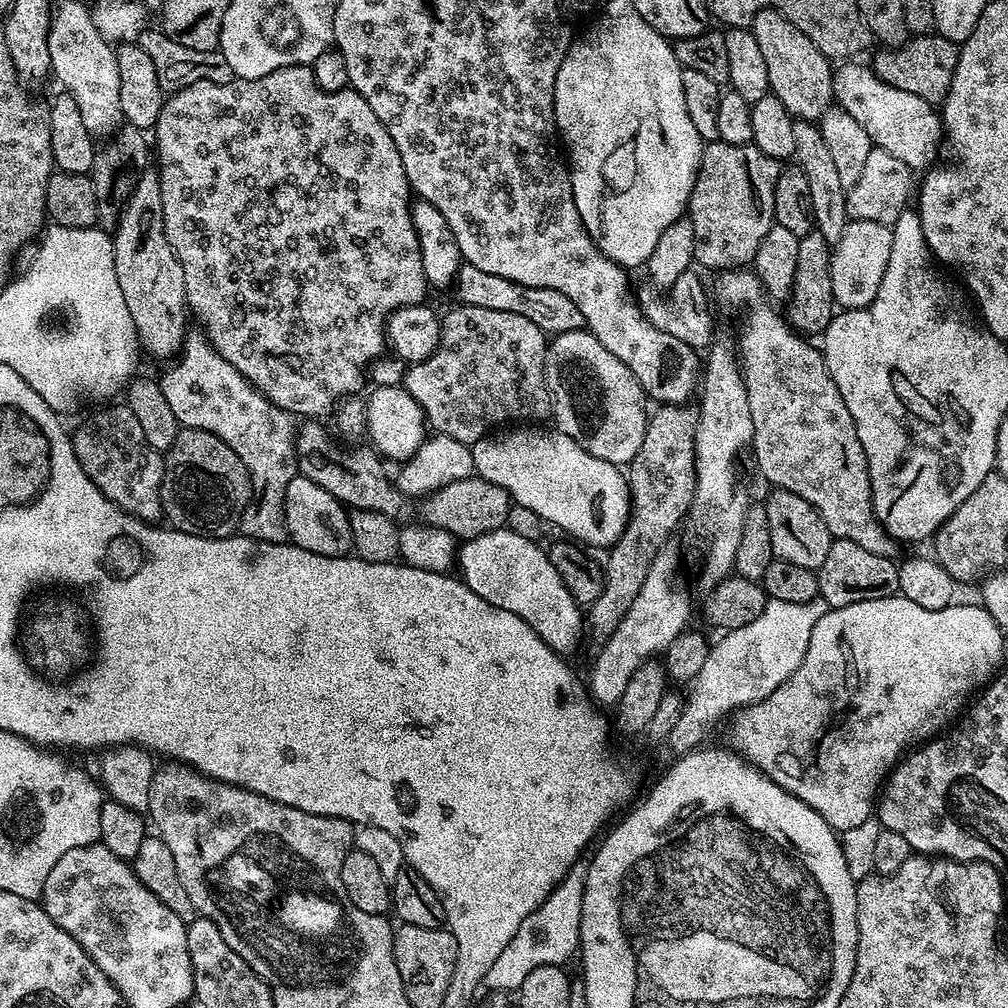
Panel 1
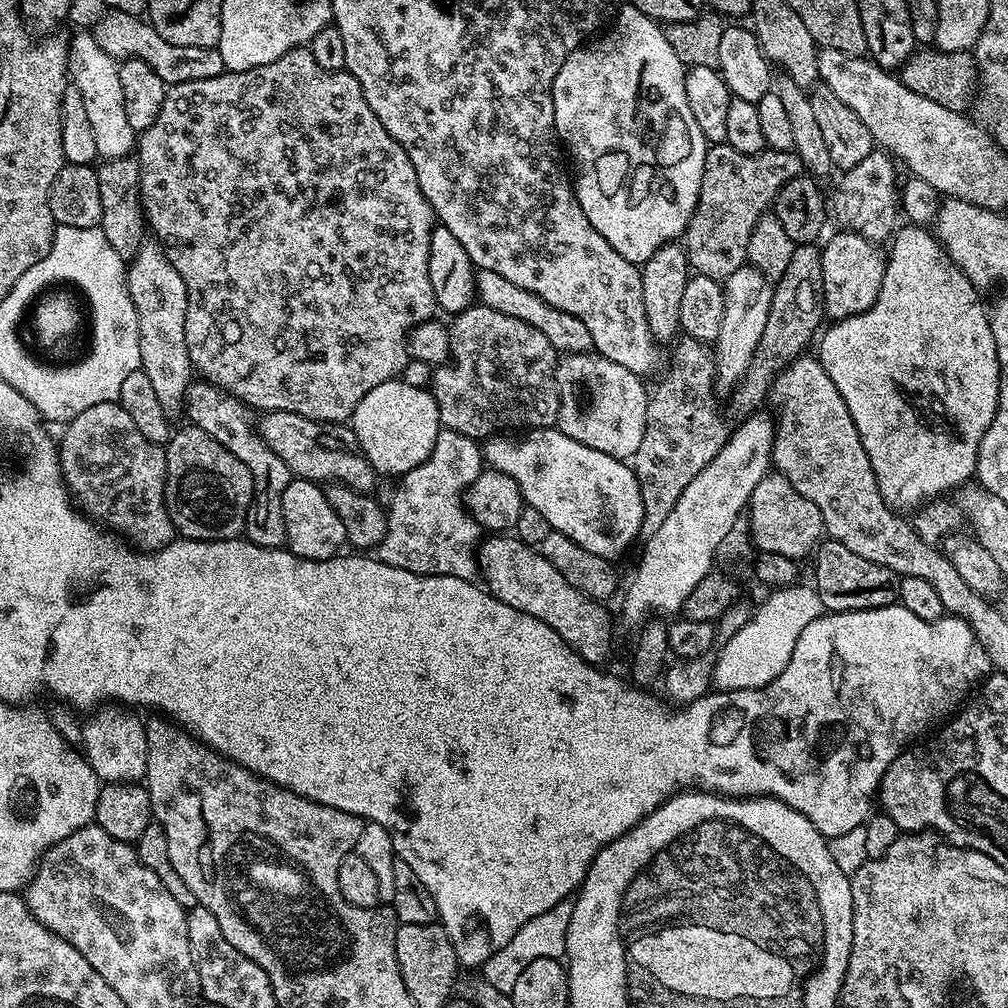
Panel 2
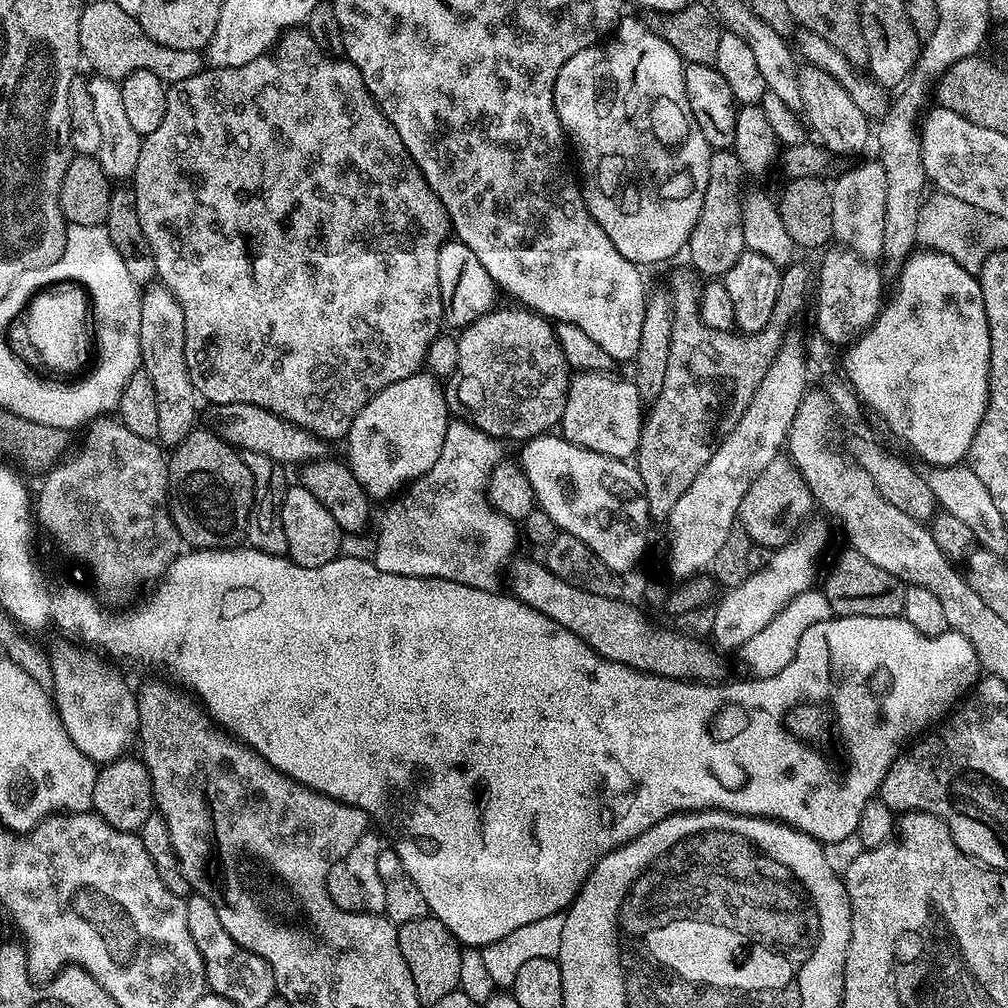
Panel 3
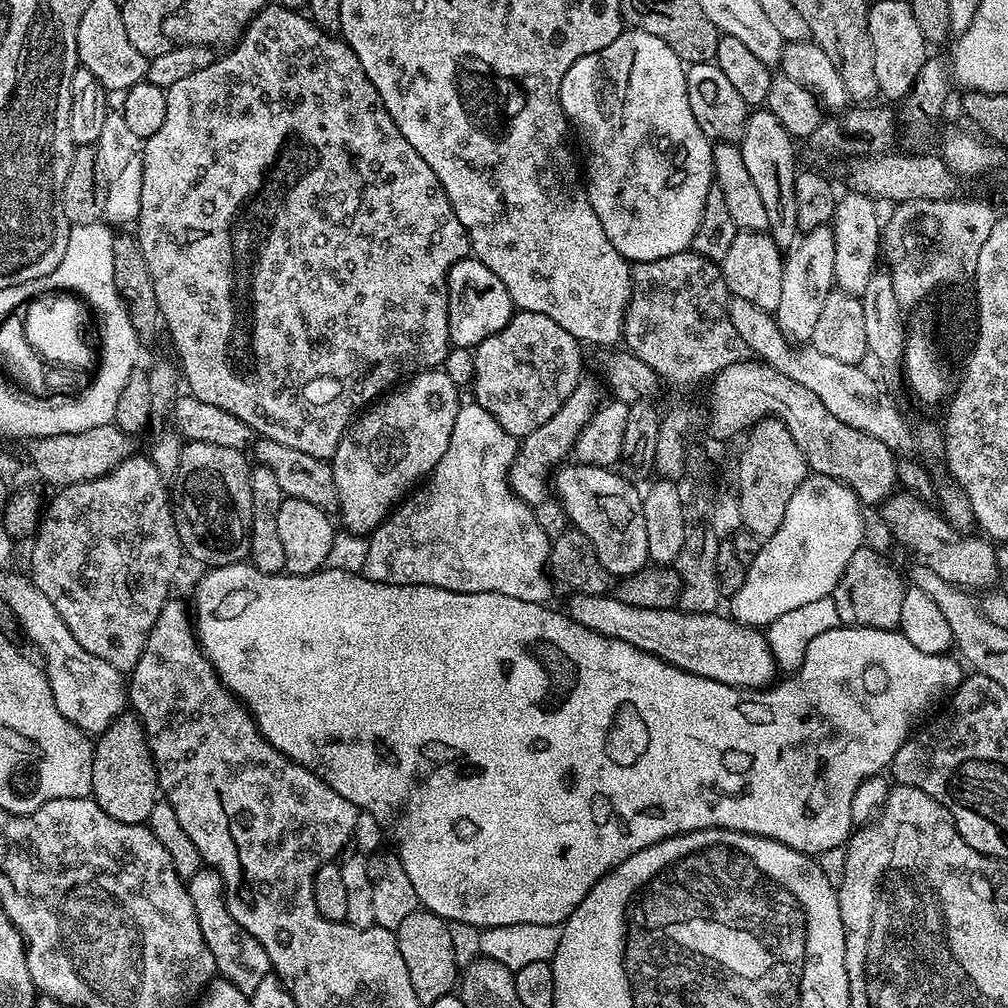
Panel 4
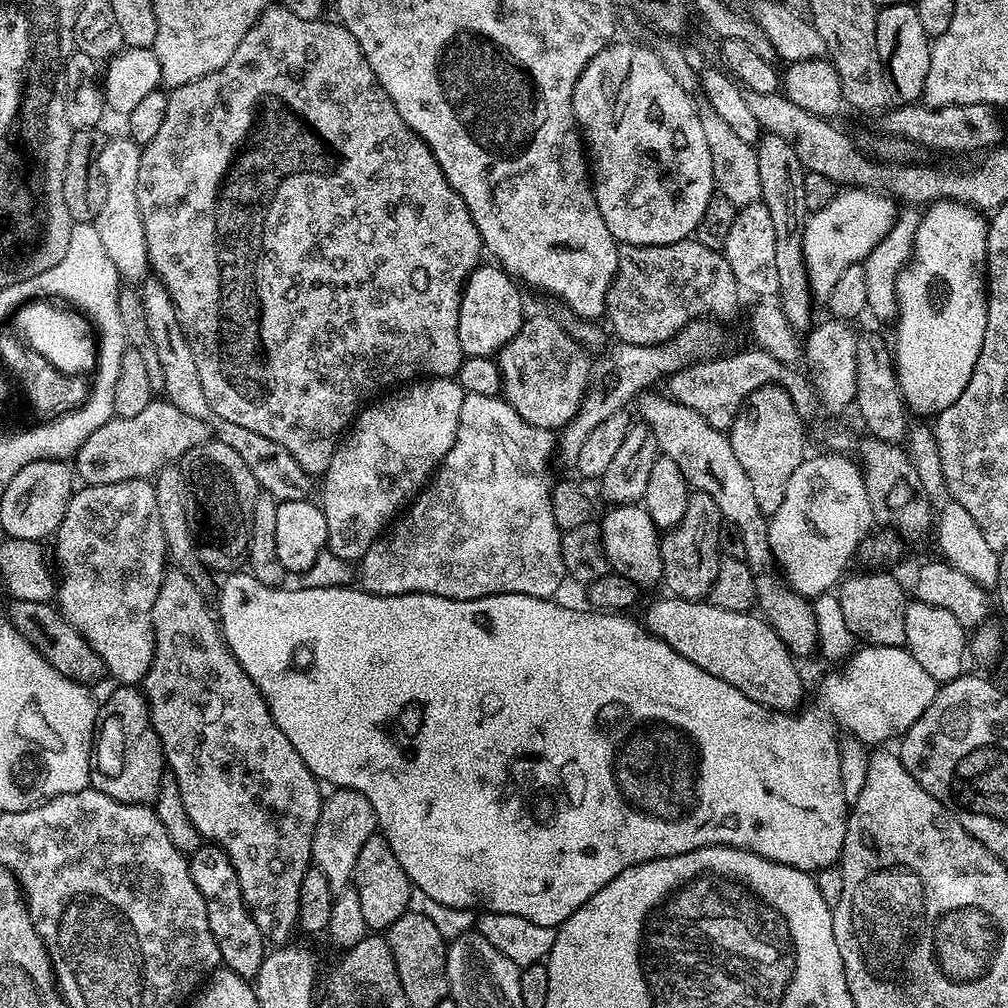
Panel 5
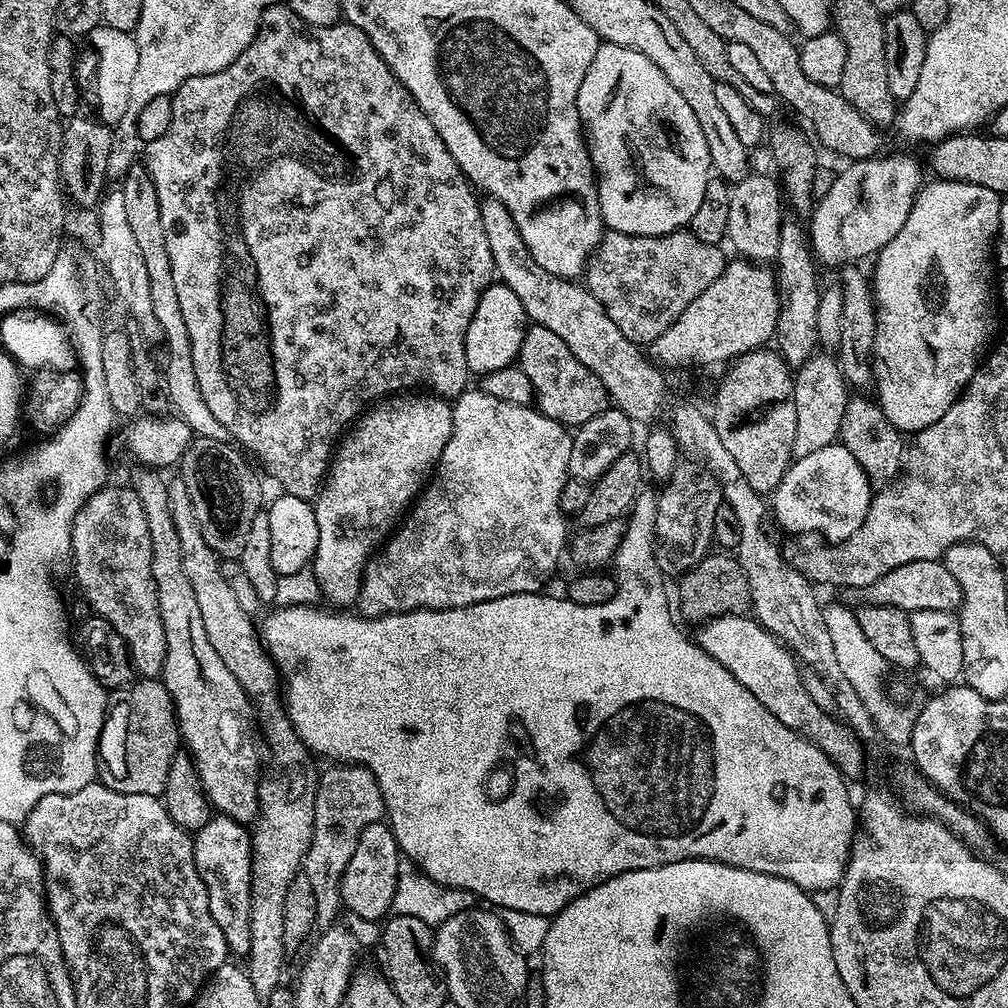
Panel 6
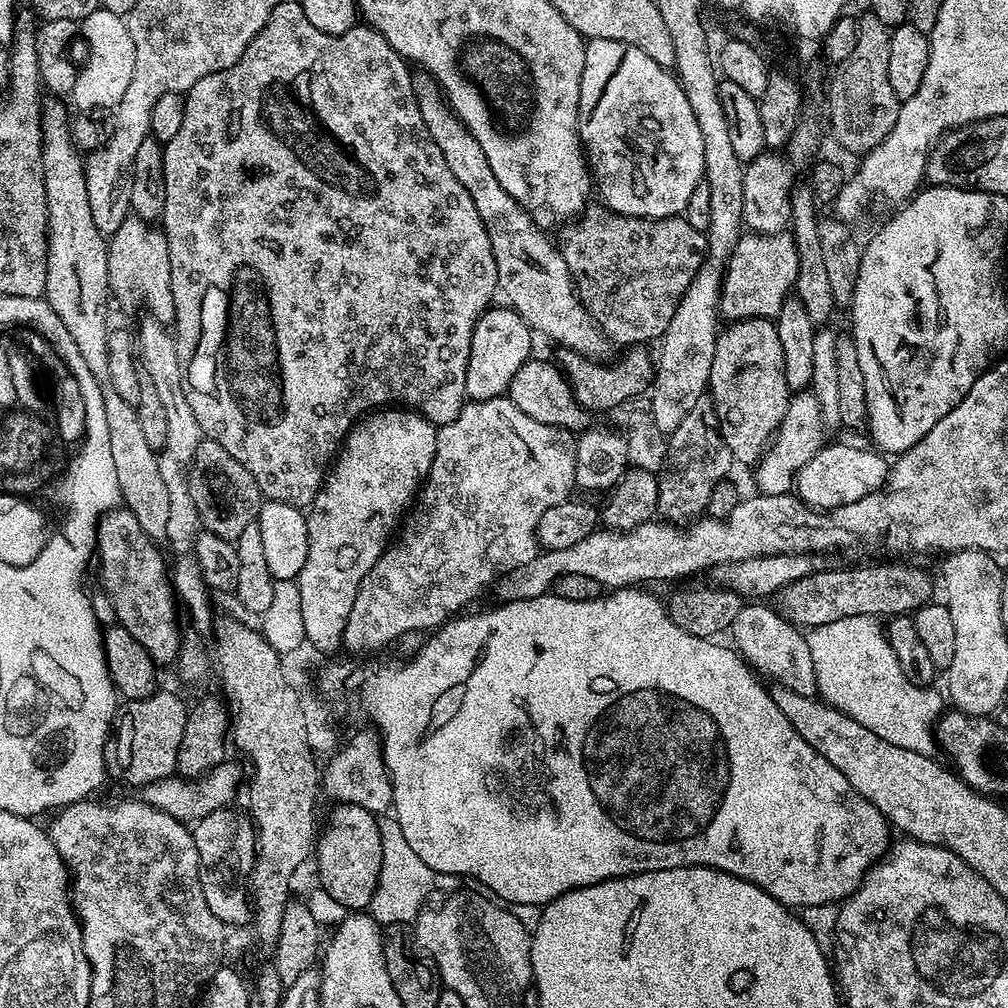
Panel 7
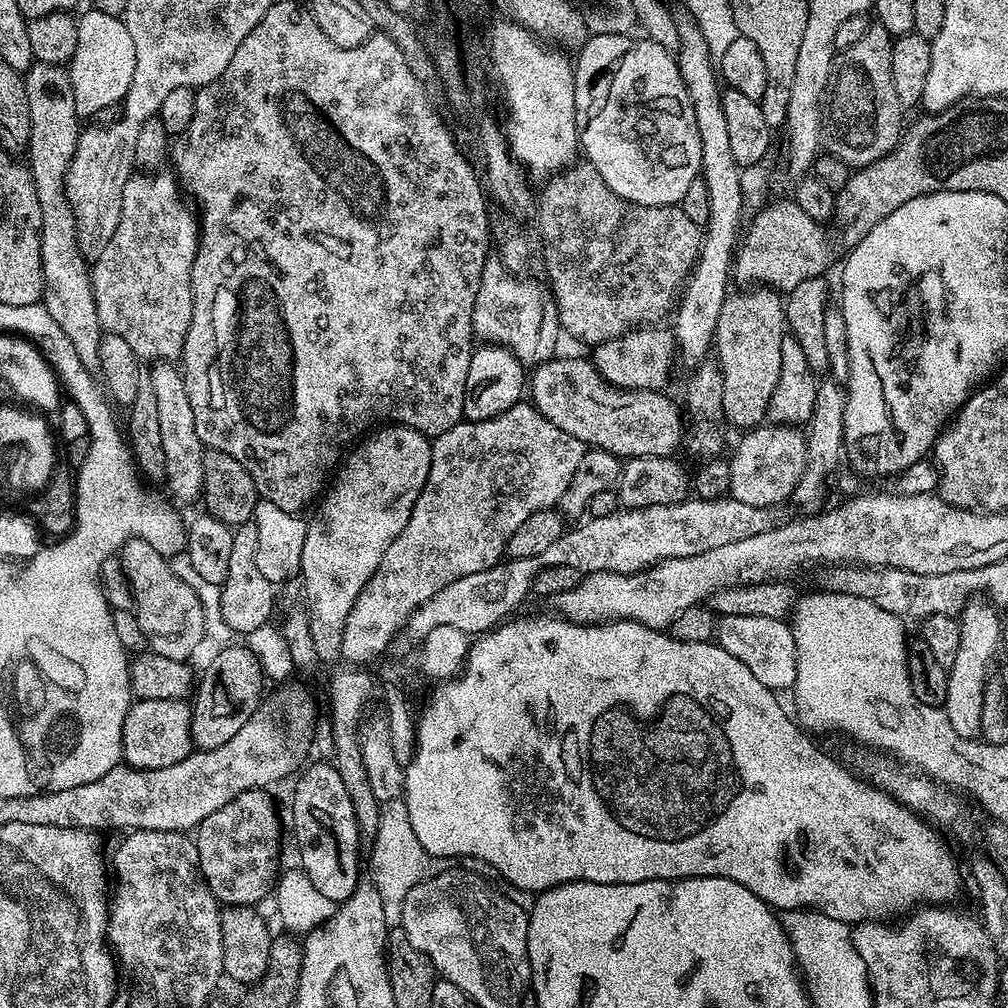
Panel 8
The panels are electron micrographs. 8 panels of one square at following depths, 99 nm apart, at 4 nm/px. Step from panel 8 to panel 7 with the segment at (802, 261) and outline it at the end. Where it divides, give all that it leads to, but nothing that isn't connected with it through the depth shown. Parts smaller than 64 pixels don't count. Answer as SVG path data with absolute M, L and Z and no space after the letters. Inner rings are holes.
M791 231L741 235L732 247L728 265L724 267L724 284L720 287L720 315L725 321L735 322L750 318L774 318L782 310L782 302L793 291L799 274L800 255Z

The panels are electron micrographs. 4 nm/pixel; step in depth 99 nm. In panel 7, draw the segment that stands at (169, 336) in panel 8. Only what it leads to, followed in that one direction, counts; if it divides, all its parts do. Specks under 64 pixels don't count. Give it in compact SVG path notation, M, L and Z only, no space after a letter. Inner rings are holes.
M130 214L122 226L111 233L108 240L108 287L115 303L117 300L128 308L136 308L144 303L152 311L149 313L161 324L168 326L175 321L168 240L159 227Z

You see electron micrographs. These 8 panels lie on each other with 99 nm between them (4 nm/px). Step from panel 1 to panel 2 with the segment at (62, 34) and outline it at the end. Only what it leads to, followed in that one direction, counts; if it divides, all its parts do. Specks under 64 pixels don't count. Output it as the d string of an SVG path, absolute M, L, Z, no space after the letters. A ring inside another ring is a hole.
M88 30L77 31L76 37L68 40L68 74L70 83L82 90L82 102L86 102L86 115L94 130L96 155L101 161L133 155L138 144L138 133L126 118L126 106L122 102L122 78L120 64L102 46L98 46L95 35Z

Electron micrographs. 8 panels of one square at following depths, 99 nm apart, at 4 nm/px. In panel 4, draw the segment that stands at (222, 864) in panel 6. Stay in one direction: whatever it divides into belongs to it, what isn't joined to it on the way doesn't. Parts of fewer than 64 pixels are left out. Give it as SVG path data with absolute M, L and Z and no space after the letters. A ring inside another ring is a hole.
M201 866L198 874L191 876L186 883L190 902L194 902L194 910L198 914L198 926L202 926L202 938L206 938L206 946L210 946L210 954L214 954L217 973L234 986L238 986L238 990L242 990L244 995L250 998L254 990L258 990L262 978L273 971L262 942L258 942L254 934L242 930L242 926L234 922L234 917L226 906L224 883L215 870Z

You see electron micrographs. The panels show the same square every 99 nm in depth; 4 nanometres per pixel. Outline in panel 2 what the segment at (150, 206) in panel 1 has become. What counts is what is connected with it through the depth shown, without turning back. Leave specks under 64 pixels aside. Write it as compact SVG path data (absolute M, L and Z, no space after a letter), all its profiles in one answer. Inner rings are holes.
M145 242L126 268L128 293L138 314L140 335L140 368L150 378L162 410L170 418L186 408L188 385L193 383L194 369L186 346L186 310L188 291L182 274L174 270L170 258L156 242Z

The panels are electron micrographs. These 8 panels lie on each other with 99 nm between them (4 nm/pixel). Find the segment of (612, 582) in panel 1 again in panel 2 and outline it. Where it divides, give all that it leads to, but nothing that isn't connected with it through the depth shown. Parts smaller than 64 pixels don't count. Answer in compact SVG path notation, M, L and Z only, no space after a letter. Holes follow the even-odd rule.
M681 339L681 344L672 352L672 376L668 376L656 392L651 393L646 410L646 430L642 434L642 442L630 464L636 474L636 481L642 494L642 526L640 536L647 538L666 522L670 510L674 510L674 502L682 498L682 490L702 474L702 470L722 450L730 435L730 424L724 421L722 413L716 409L718 393L716 387L716 357L713 349L703 340Z

